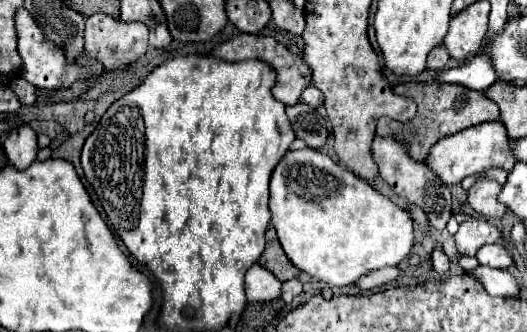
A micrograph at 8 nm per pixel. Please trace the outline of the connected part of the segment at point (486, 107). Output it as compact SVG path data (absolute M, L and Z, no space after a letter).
M405 82L405 84L397 84L393 88L395 94L401 96L409 96L415 100L417 104L417 116L411 122L393 122L391 118L379 118L377 120L377 136L395 136L405 148L407 154L417 160L423 162L429 148L445 136L457 134L465 128L483 124L483 122L493 122L499 120L499 106L495 106L495 102L491 102L483 92L471 90L467 86L461 84L423 84L423 82Z

